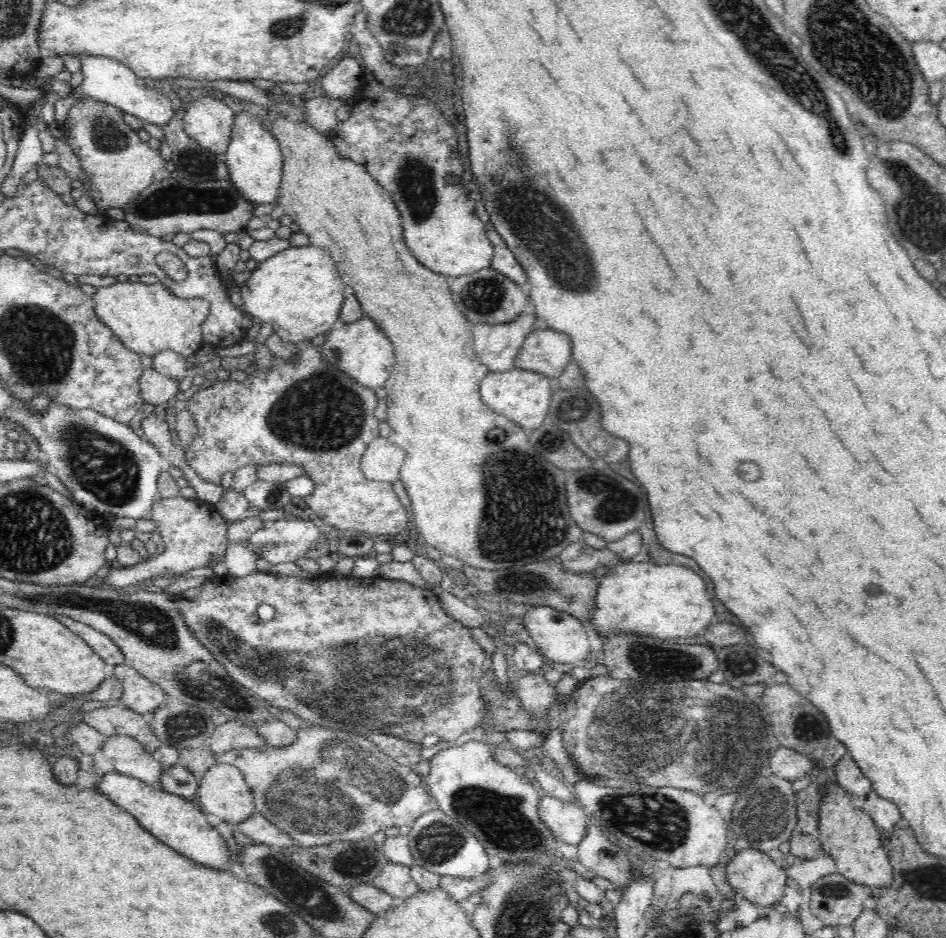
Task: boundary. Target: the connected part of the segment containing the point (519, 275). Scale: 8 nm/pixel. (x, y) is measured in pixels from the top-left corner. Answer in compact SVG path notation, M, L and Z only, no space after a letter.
M494 229L487 230L487 235L495 247L491 267L518 285L529 282L527 271L518 262L516 255L508 248L507 242Z

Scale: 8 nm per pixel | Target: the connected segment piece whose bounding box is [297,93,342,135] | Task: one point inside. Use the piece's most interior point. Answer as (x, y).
(320, 111)

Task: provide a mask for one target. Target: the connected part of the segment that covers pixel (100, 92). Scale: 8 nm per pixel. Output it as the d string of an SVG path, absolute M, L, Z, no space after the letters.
M78 57L81 61L83 81L66 98L60 97L55 102L55 122L59 125L66 122L68 112L72 108L72 102L76 102L82 94L91 95L92 98L98 98L102 102L110 102L124 110L126 114L132 114L144 123L152 122L160 128L164 128L171 121L171 118L175 117L177 111L174 112L174 108L172 108L172 102L170 101L172 95L163 94L156 88L147 88L144 79L132 72L127 66L106 57Z

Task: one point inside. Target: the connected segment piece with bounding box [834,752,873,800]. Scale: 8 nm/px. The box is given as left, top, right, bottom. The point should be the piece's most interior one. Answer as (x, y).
(848, 774)

